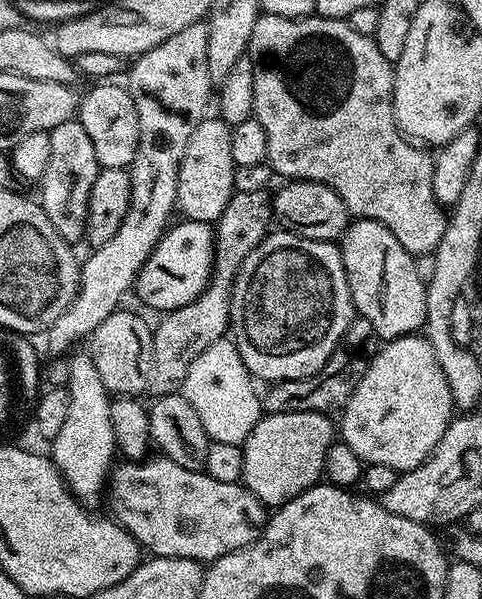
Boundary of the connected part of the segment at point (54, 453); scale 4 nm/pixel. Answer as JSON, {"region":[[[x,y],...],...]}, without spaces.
{"region":[[[83,351],[76,357],[72,356],[70,363],[69,379],[65,386],[69,395],[69,412],[65,415],[60,433],[50,442],[49,456],[71,494],[83,505],[95,507],[99,496],[102,493],[104,496],[108,488],[113,462],[116,460],[114,457],[117,457],[111,418],[112,398],[105,383],[101,383],[97,367],[93,367],[90,352]]]}

